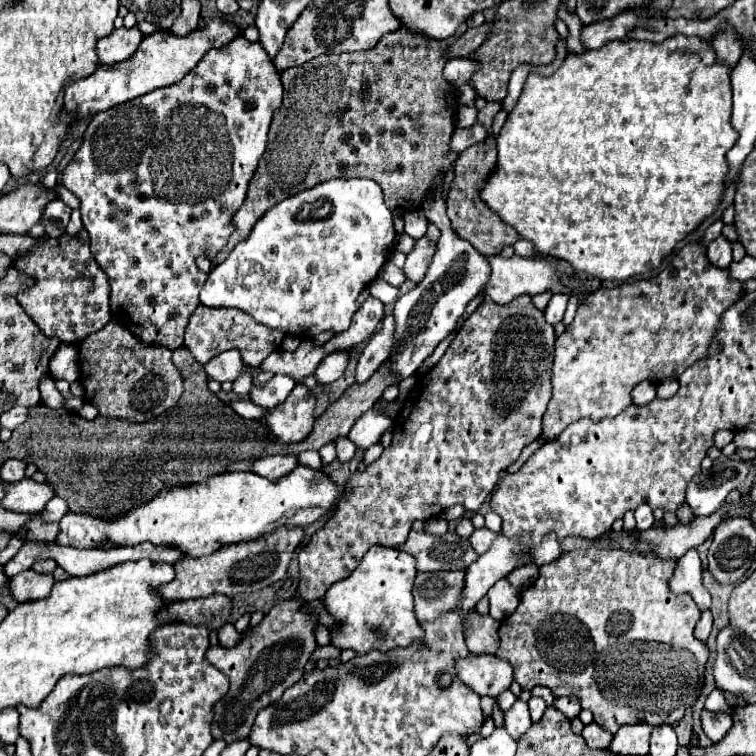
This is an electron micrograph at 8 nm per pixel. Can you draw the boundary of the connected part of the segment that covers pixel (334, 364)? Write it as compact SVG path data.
M350 350L332 352L332 354L328 354L328 356L320 362L320 366L316 368L314 376L316 376L316 380L318 380L320 384L330 384L330 382L338 380L338 378L344 374L348 362L350 362Z

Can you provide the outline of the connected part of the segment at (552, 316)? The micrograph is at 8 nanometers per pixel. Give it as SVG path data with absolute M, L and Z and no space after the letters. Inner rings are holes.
M556 292L548 304L548 308L544 310L546 314L546 322L548 324L558 324L566 312L566 304L568 304L568 294L562 294L562 292Z

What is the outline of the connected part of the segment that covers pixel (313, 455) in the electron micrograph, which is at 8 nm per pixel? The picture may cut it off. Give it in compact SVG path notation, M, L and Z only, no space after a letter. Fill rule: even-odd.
M308 450L296 455L300 465L308 466L312 469L320 469L322 467L321 457L318 451Z

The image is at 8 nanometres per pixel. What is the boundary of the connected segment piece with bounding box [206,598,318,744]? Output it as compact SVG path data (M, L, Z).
M288 598L276 604L264 618L260 626L254 628L254 634L246 636L242 644L226 650L222 646L212 646L206 652L206 660L224 672L230 680L228 694L214 704L212 708L212 736L224 742L234 742L250 736L252 724L260 710L268 704L280 700L286 688L296 684L302 678L302 670L316 648L314 626L318 624L316 616L302 612L304 604Z

